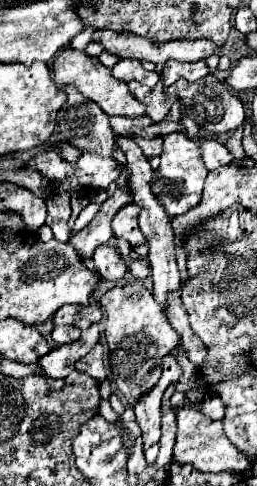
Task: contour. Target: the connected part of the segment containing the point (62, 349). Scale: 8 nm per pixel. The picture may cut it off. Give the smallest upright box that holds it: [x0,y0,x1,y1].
[37,325,99,379]

